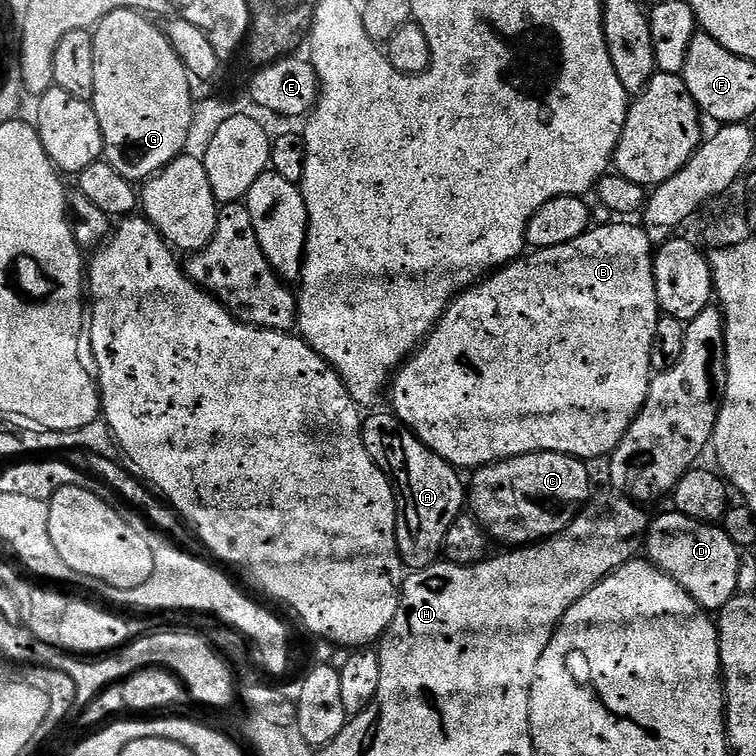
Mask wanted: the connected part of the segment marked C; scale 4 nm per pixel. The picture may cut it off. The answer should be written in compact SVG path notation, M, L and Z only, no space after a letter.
M531 452L525 456L515 456L509 460L500 460L497 464L488 464L486 467L475 469L471 473L472 484L470 480L466 488L466 504L470 509L471 515L475 516L476 520L483 526L485 532L488 533L493 541L501 540L502 543L508 544L504 546L527 546L534 544L541 540L546 540L550 536L558 535L575 516L580 515L584 511L586 505L593 499L593 497L591 498L592 476L588 473L588 468L589 465L585 461L579 460L577 456L567 456L566 454L558 454L557 452Z

